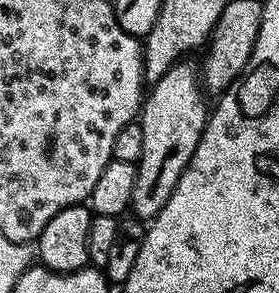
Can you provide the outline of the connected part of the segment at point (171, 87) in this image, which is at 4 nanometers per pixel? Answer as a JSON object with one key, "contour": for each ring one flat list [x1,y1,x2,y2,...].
{"contour":[[189,62,173,64,163,78,152,81,139,113,143,152,136,162,137,177,131,212,142,222,153,221,159,210,167,206,183,170,199,146,199,138,211,115,210,109,205,109,207,96,199,79,198,65,185,63]]}

